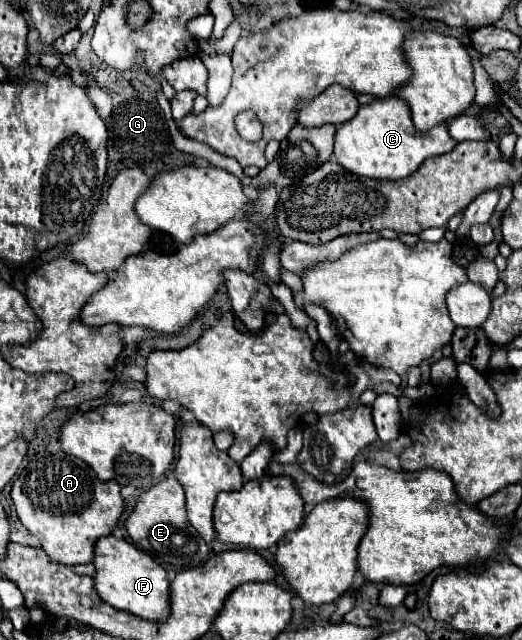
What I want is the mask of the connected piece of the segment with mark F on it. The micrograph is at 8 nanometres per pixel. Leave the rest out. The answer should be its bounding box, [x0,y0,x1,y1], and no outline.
[95,536,171,622]

